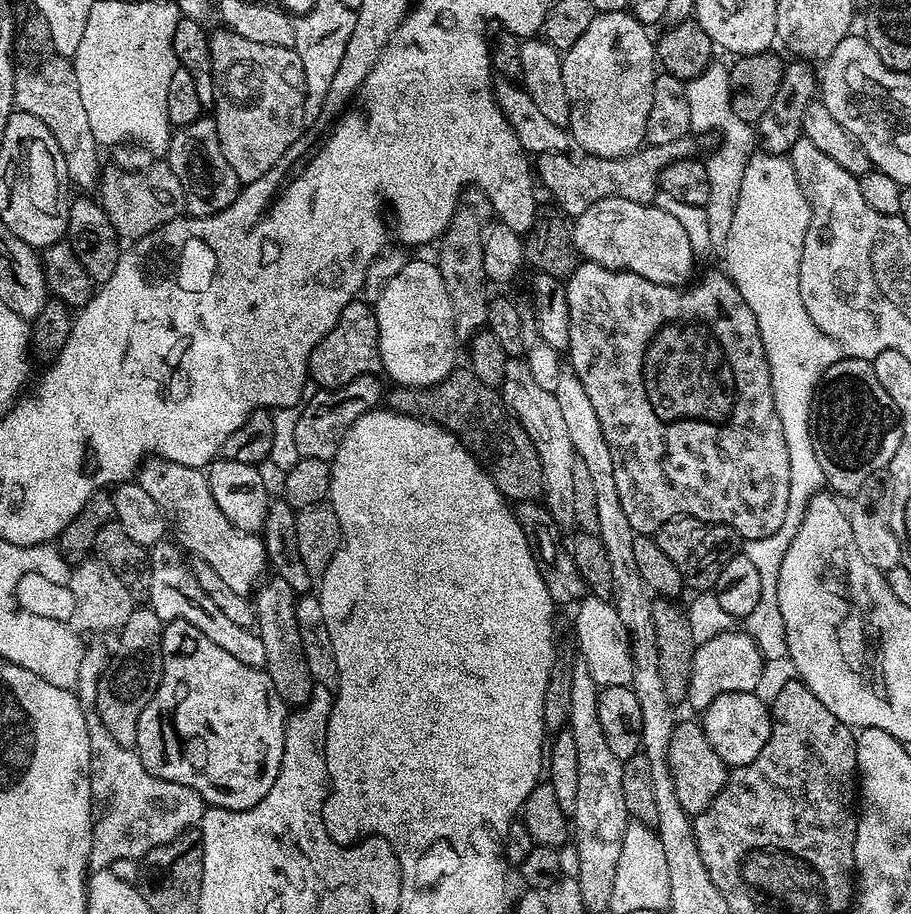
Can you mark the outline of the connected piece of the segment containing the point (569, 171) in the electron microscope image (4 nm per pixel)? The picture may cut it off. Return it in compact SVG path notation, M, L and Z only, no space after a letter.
M683 136L669 144L643 146L628 157L602 158L587 154L572 156L568 152L542 153L534 160L534 176L539 187L544 188L560 203L559 211L569 218L581 216L594 202L602 198L630 198L630 202L653 203L660 192L660 176L668 164L676 160L695 157L696 144Z

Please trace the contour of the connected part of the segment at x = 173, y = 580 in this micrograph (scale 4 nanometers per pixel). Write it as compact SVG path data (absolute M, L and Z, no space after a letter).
M165 538L150 548L148 553L148 565L150 566L150 590L147 603L158 614L162 621L185 620L190 626L198 626L214 646L222 646L226 654L234 654L238 662L242 662L251 668L264 668L266 662L266 650L262 646L262 638L253 629L243 628L230 622L222 610L218 610L216 603L206 595L206 590L198 586L194 578L189 561L179 544Z

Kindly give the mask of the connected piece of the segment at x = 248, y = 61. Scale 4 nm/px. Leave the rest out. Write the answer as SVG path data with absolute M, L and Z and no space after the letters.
M224 26L208 37L216 91L216 133L241 185L266 174L304 131L304 71L295 47L252 42Z

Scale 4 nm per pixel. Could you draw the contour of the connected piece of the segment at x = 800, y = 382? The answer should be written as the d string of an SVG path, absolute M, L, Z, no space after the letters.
M763 150L753 151L742 174L742 190L738 190L738 206L734 206L730 238L726 238L726 246L722 249L722 268L728 273L734 286L738 286L738 294L746 298L746 306L754 310L754 318L762 334L762 346L766 350L770 386L774 390L774 410L778 410L778 422L782 422L782 438L786 438L786 458L790 458L790 502L786 506L786 522L782 522L782 526L778 526L774 534L757 540L745 540L742 544L742 554L750 558L750 562L754 562L762 578L762 598L758 598L758 606L754 606L754 610L746 618L746 631L760 647L760 653L765 660L788 655L786 626L782 626L782 610L778 610L778 570L794 534L798 534L802 526L808 503L826 484L822 465L818 463L818 454L814 454L812 402L816 398L816 388L820 385L822 374L830 370L834 362L842 359L840 347L826 334L822 334L822 330L818 330L814 322L810 322L810 314L806 314L806 306L802 306L802 294L798 290L802 246L806 242L806 230L809 226L810 206L806 202L806 194L802 194L798 186L798 174L794 174L791 159L787 155L775 156Z

